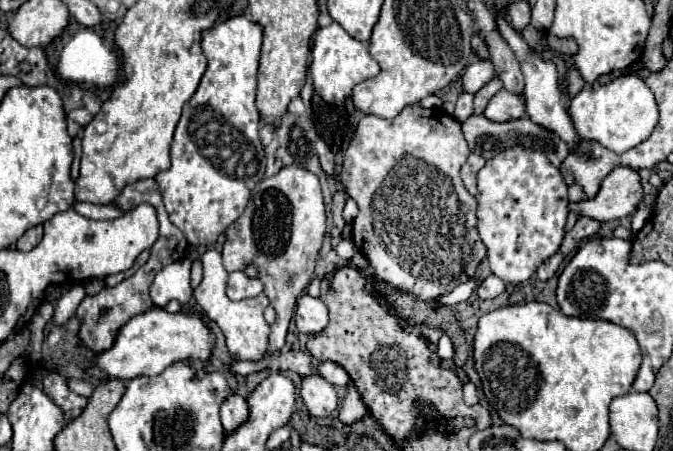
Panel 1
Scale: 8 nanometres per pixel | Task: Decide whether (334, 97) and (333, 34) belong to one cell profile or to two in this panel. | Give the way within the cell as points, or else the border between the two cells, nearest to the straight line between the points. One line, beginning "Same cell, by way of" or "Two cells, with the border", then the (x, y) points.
Same cell, by way of (339, 80), (342, 51), (338, 31)

